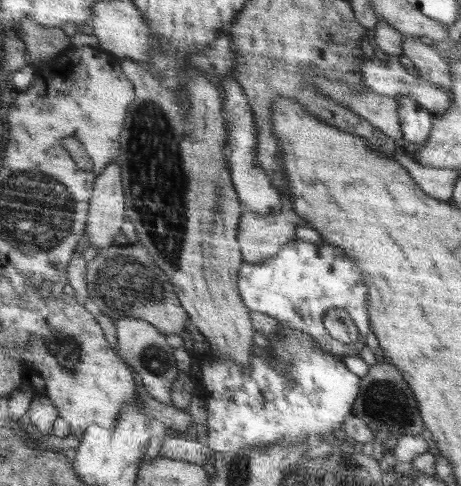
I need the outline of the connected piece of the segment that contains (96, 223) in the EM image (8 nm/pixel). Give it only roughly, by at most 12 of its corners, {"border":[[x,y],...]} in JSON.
{"border":[[119,166],[96,176],[90,250],[113,246],[125,218]]}

